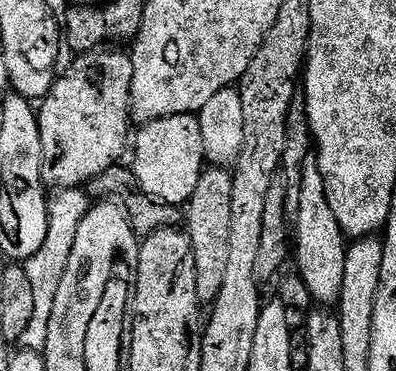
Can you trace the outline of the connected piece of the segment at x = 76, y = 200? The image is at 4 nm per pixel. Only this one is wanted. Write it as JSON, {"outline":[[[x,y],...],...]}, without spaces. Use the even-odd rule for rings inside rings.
{"outline":[[[62,188],[52,193],[49,200],[47,238],[43,238],[43,246],[39,246],[39,250],[35,250],[30,260],[24,261],[23,264],[27,278],[33,287],[35,314],[32,315],[31,322],[27,325],[27,332],[21,339],[22,349],[44,353],[47,346],[47,326],[51,326],[51,310],[55,310],[59,285],[63,282],[63,274],[67,274],[67,262],[71,258],[72,248],[75,247],[75,234],[79,234],[79,222],[87,218],[90,207],[91,197],[88,191],[81,188]]]}

